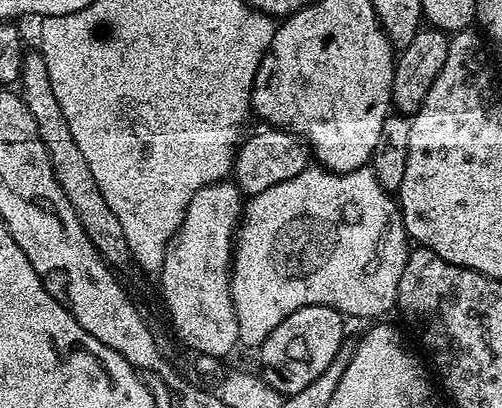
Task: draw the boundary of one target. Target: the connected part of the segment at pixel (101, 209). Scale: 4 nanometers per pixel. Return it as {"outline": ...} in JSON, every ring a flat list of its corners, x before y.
{"outline":[[25,54,18,80,18,94,26,109,30,109,30,117,34,117,38,125,38,133,50,153,54,177,58,177,62,193,66,193,66,199,70,201,70,205,74,205,74,213,78,213,78,221,82,221,90,241,113,268,121,269,127,263,131,264,133,258,126,233,122,231,118,217,114,217,114,209,106,205,106,197,102,197,102,189,98,189,98,181,94,181,94,173,90,173,90,165,86,165,86,157,82,157,82,149,78,149,78,141,74,141,70,125,66,125,66,117,62,117,62,105,58,105,58,97,54,97,54,89,50,89,50,73,46,73,43,55]]}

